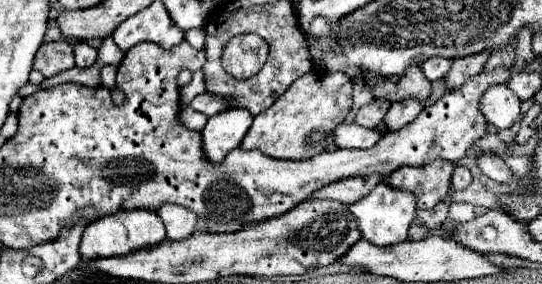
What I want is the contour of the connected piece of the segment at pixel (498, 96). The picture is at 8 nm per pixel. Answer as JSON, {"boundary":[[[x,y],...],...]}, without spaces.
{"boundary":[[[490,85],[480,97],[480,111],[496,129],[506,129],[520,115],[520,99],[506,85]]]}

